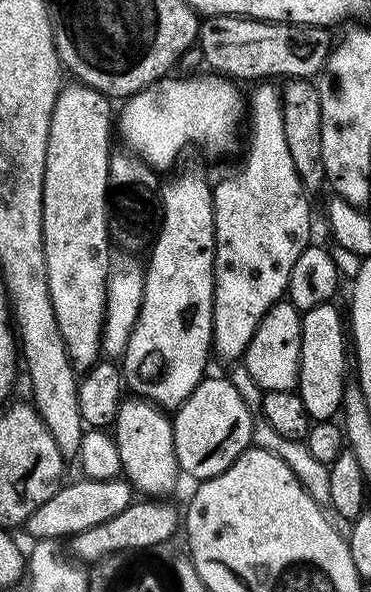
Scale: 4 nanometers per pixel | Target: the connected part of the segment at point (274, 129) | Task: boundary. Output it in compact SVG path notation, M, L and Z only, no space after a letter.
M279 102L254 104L252 119L256 122L256 132L252 135L244 168L237 175L212 187L212 207L216 211L212 346L215 354L236 361L243 360L244 351L250 345L264 314L285 298L294 261L298 261L298 257L310 246L311 239L308 238L312 235L312 207L308 204L310 195L300 182L294 160L290 158Z

